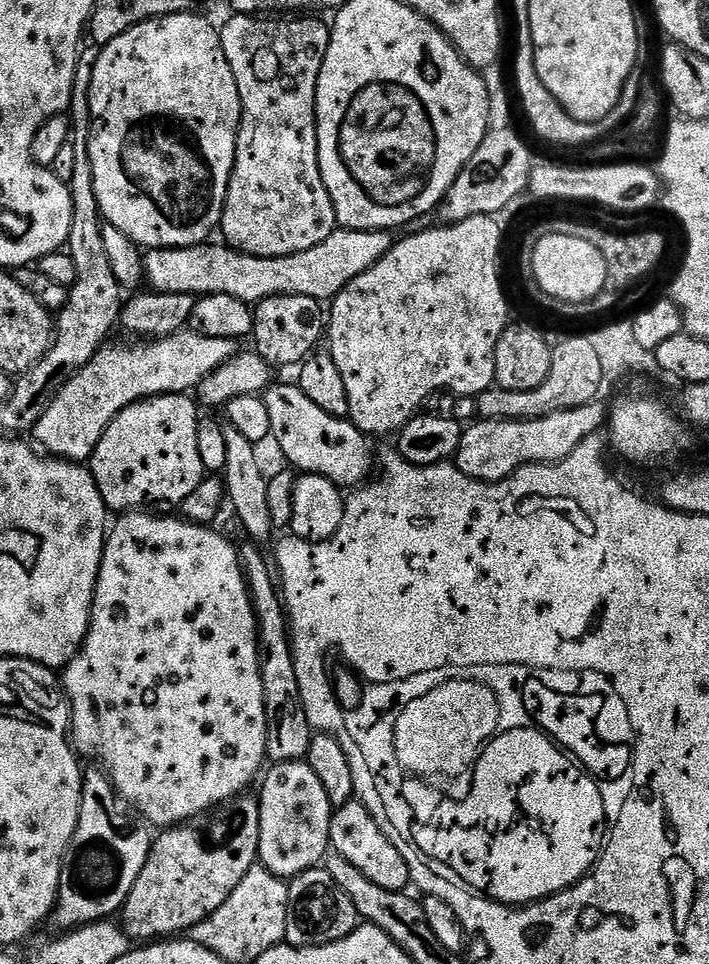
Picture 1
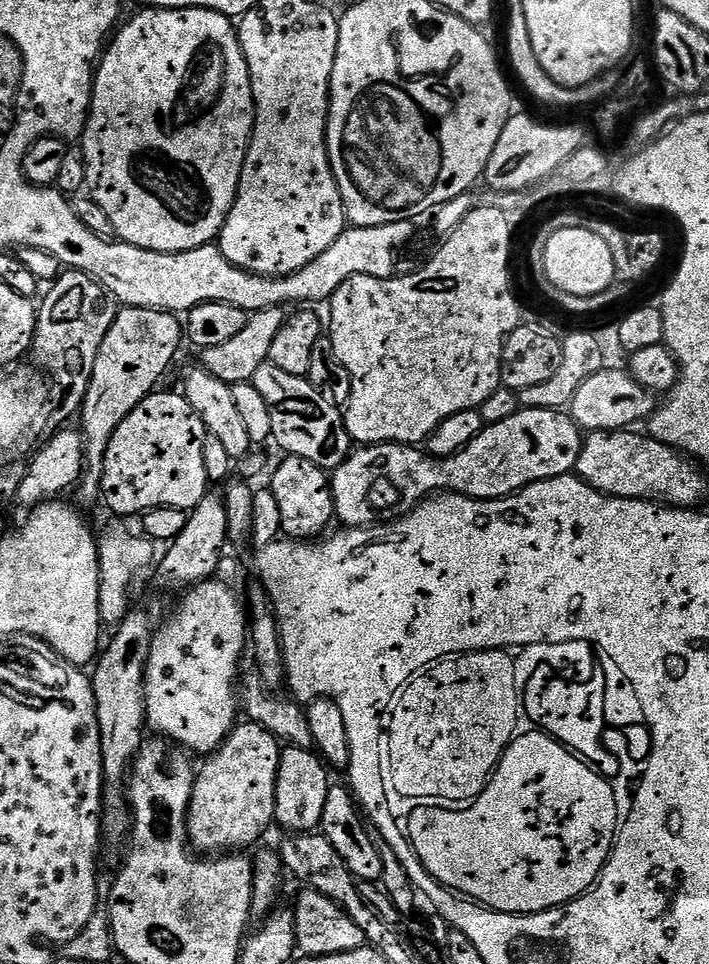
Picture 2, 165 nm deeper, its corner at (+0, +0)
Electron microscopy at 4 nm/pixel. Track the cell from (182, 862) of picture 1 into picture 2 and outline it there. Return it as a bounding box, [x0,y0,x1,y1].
[188,722,282,854]

